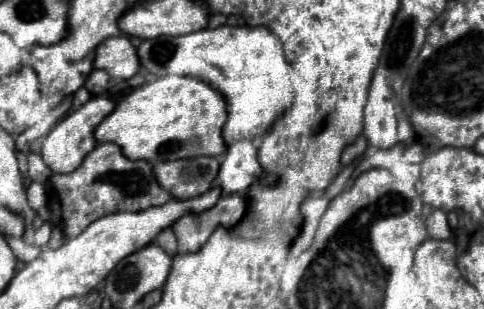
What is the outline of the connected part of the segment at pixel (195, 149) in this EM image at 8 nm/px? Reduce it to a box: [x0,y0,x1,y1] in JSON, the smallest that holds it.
[96,76,226,164]

